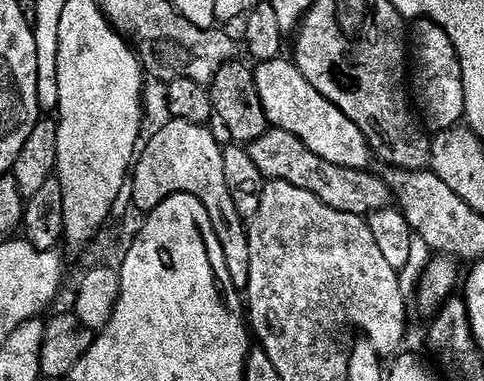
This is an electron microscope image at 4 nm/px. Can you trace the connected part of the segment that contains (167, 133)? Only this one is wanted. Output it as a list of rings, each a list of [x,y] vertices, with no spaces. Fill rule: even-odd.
[[[172,118],[149,142],[147,139],[143,143],[130,174],[134,182],[133,207],[137,211],[151,212],[175,194],[194,195],[212,218],[218,244],[222,244],[226,256],[226,268],[230,268],[230,280],[234,280],[237,290],[244,292],[250,280],[248,227],[238,208],[234,208],[232,190],[226,184],[221,143],[216,143],[215,136],[208,129],[207,125],[199,126]]]

